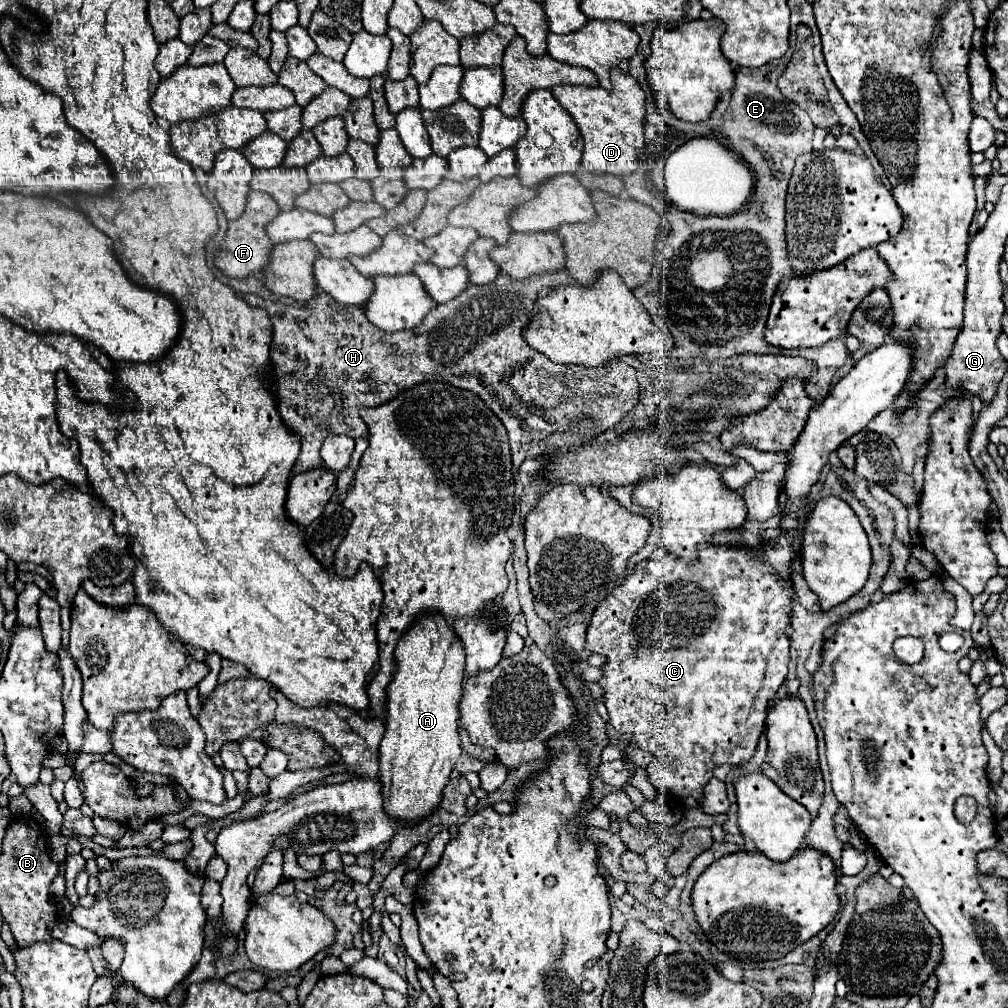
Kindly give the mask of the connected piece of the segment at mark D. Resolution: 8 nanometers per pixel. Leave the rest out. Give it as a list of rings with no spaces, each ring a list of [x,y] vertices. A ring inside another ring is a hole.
[[[614,68],[612,72],[612,88],[604,90],[602,86],[556,86],[552,88],[554,98],[572,114],[582,138],[584,138],[584,154],[582,166],[588,172],[626,176],[638,168],[638,150],[644,148],[644,120],[646,94],[638,86],[636,78]]]

